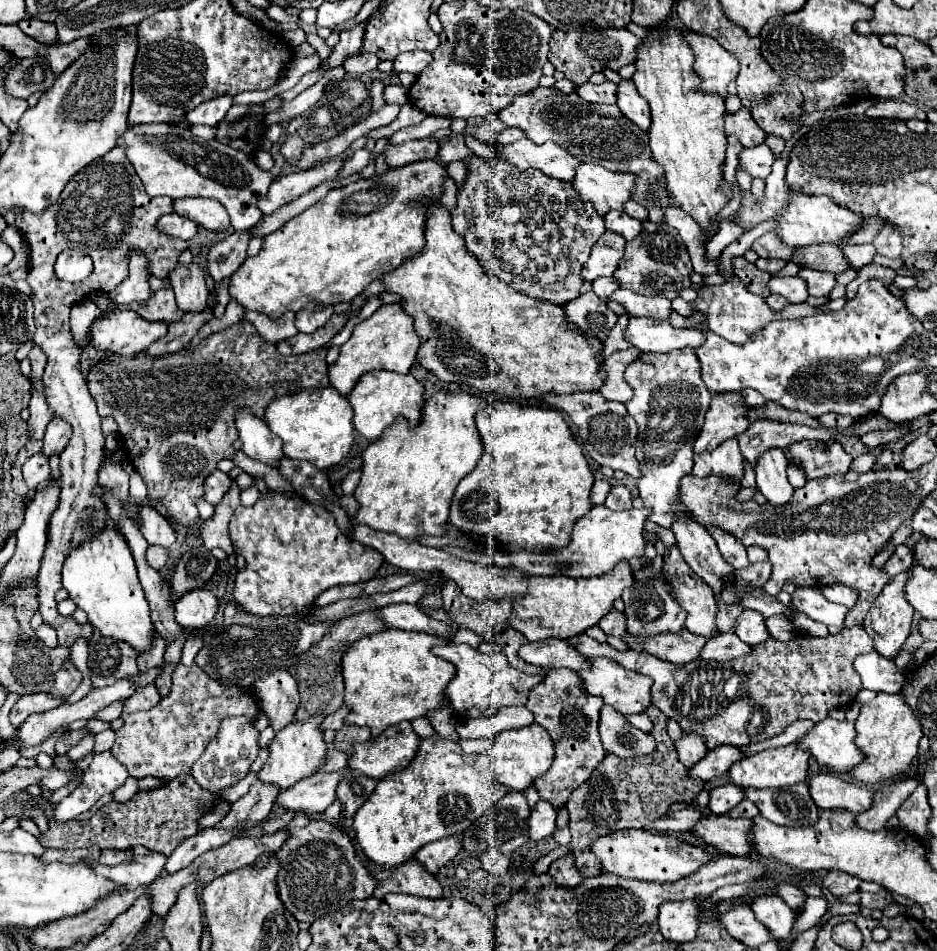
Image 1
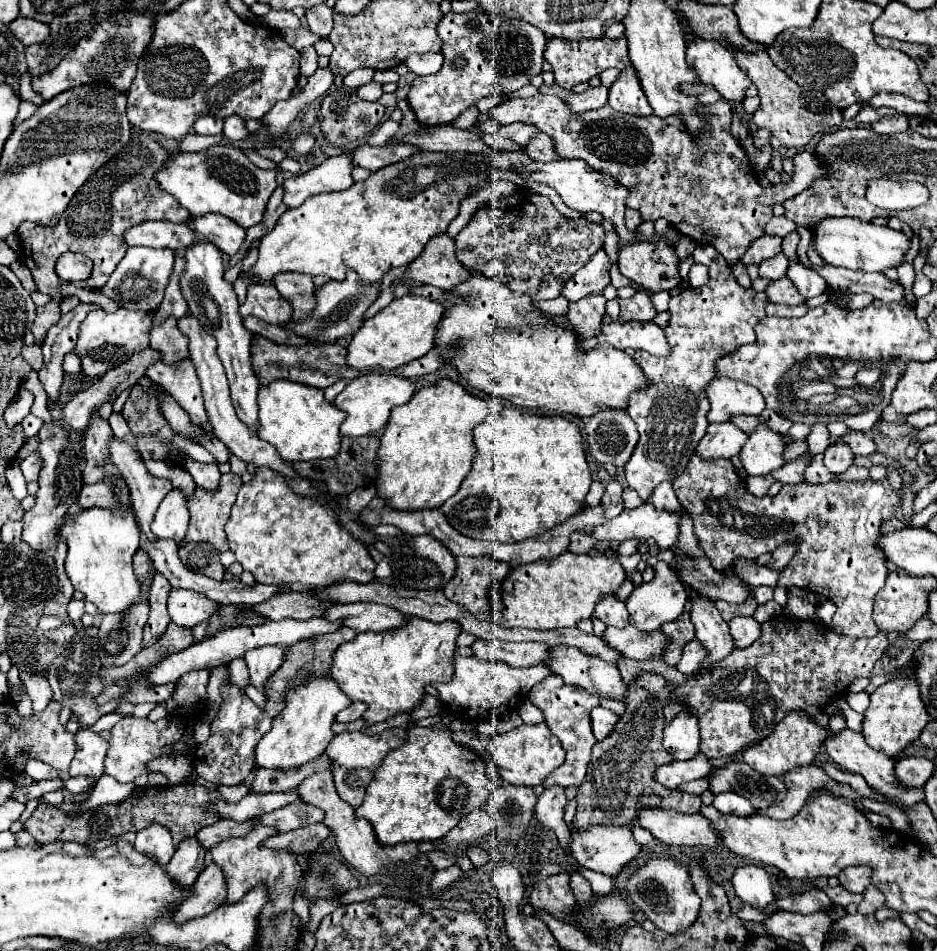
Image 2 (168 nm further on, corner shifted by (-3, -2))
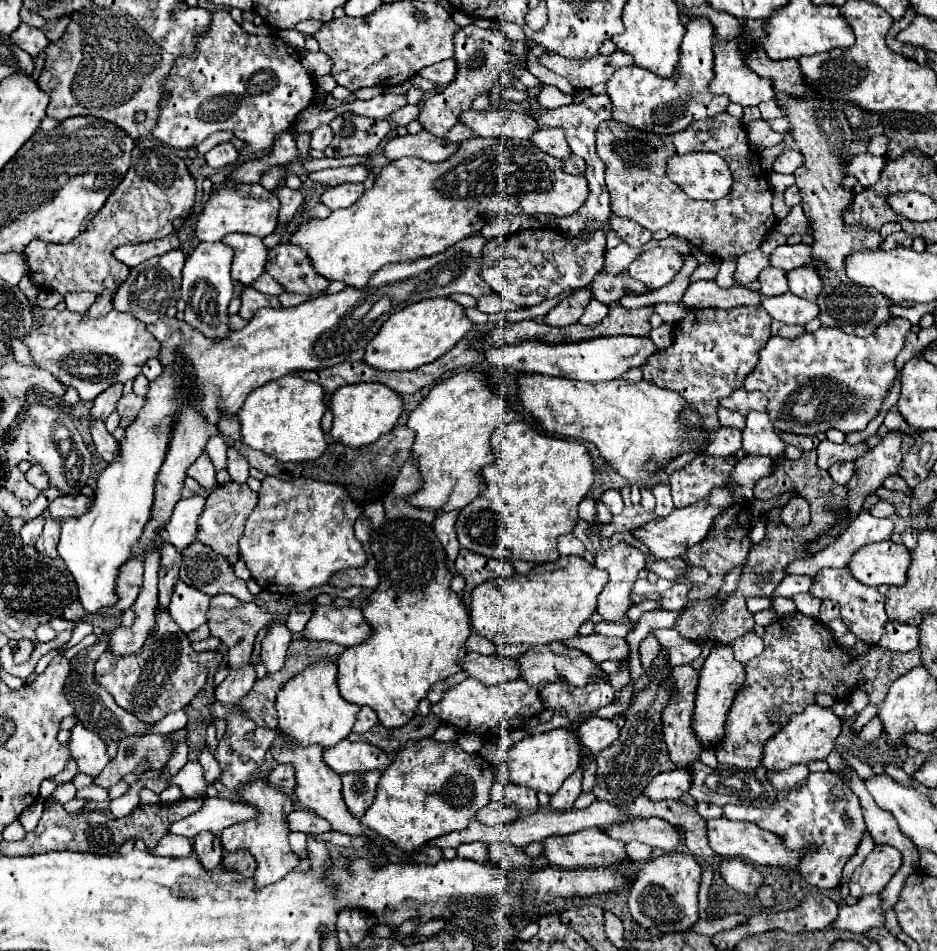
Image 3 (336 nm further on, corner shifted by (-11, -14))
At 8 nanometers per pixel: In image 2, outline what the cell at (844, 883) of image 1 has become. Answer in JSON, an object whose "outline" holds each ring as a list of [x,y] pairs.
{"outline":[[[865,864],[849,866],[849,868],[841,870],[841,874],[839,874],[839,884],[841,884],[843,888],[847,888],[849,892],[863,894],[865,888],[871,884],[871,872],[873,872],[873,868],[871,868],[871,866],[865,866]]]}

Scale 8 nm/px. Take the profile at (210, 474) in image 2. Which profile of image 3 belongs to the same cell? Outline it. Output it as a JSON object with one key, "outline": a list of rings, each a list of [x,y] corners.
{"outline":[[[201,454],[191,468],[187,470],[187,476],[191,476],[193,480],[197,480],[205,490],[215,490],[217,488],[217,478],[215,478],[215,468],[209,460],[207,454]]]}

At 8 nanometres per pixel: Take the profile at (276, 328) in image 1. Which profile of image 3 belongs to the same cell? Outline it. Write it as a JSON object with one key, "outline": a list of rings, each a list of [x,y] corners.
{"outline":[[[243,288],[243,294],[241,294],[241,310],[239,314],[245,318],[245,320],[251,320],[251,316],[255,316],[255,312],[263,306],[271,306],[271,308],[279,308],[279,300],[277,296],[269,296],[269,294],[261,294],[253,288]]]}

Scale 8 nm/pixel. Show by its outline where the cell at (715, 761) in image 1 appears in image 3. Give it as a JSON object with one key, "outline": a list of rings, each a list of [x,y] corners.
{"outline":[[[679,768],[679,770],[671,770],[671,772],[661,772],[653,778],[653,782],[643,790],[645,796],[649,796],[651,800],[681,800],[683,794],[689,792],[689,784],[691,784],[691,776],[689,770]]]}

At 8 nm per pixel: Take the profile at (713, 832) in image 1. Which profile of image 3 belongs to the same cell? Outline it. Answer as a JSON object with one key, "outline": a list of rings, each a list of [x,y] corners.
{"outline":[[[643,818],[643,820],[631,822],[631,824],[627,822],[621,826],[611,826],[611,828],[607,828],[607,834],[625,844],[631,840],[637,840],[637,842],[649,844],[653,848],[659,848],[663,852],[673,852],[681,844],[681,832],[677,832],[677,828],[673,828],[673,824],[669,824],[667,820],[661,820],[661,818]]]}

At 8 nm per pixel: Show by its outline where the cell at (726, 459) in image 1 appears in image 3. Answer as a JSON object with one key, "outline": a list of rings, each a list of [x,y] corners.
{"outline":[[[719,428],[711,440],[707,454],[711,456],[735,456],[735,452],[741,450],[741,432],[735,428]]]}

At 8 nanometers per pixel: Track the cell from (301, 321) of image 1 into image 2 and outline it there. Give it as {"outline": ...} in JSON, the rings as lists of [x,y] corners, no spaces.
{"outline":[[[279,272],[273,276],[273,286],[285,300],[291,302],[293,318],[305,320],[313,310],[313,280],[299,272]]]}

